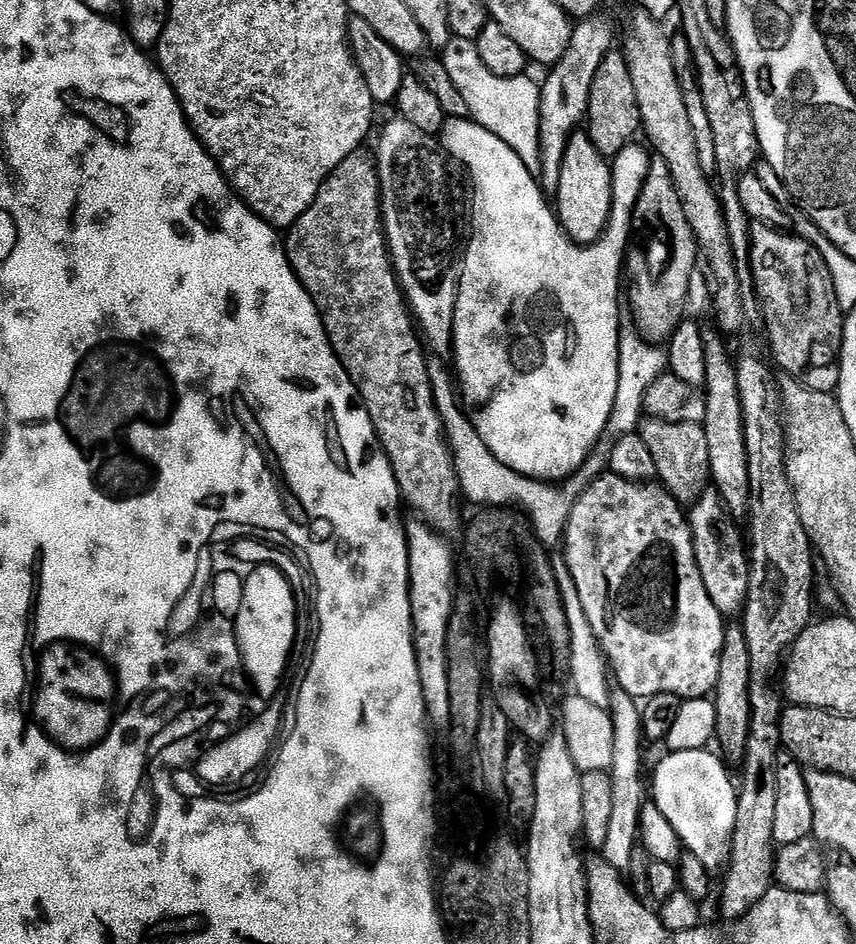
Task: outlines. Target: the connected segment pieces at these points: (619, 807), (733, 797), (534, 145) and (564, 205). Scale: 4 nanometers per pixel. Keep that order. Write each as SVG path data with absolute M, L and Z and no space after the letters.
M623 690L611 693L610 715L614 726L614 758L610 775L613 782L610 828L602 847L603 859L617 870L627 870L630 854L633 853L640 835L640 812L646 803L646 780L640 777L640 767L644 764L644 752L640 749L644 735L642 708L633 697Z
M703 748L681 752L669 751L668 756L661 758L652 780L650 776L650 796L658 806L658 810L666 814L666 822L674 826L681 845L686 846L691 856L702 862L710 873L716 874L720 867L721 871L729 863L732 854L732 835L736 825L739 802L737 785L732 785L732 780L728 777L727 770L724 769L725 761L715 751L714 753L710 751Z
M453 35L452 41L442 50L442 61L451 81L458 88L458 93L465 99L468 107L468 116L481 124L486 130L490 130L498 138L502 138L502 142L506 142L506 146L510 146L510 150L514 150L514 154L518 154L518 158L522 158L522 162L526 166L526 170L530 170L533 174L540 171L540 90L541 85L536 84L528 77L528 74L518 76L499 76L494 74L494 70L490 70L490 66L486 66L486 62L482 62L482 58L478 54L475 43L460 35Z
M577 130L568 138L558 190L554 194L554 211L560 227L581 246L588 246L601 235L612 205L612 166L594 146L587 131Z

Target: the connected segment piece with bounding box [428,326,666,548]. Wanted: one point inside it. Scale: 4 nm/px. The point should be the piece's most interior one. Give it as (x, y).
(482, 478)

